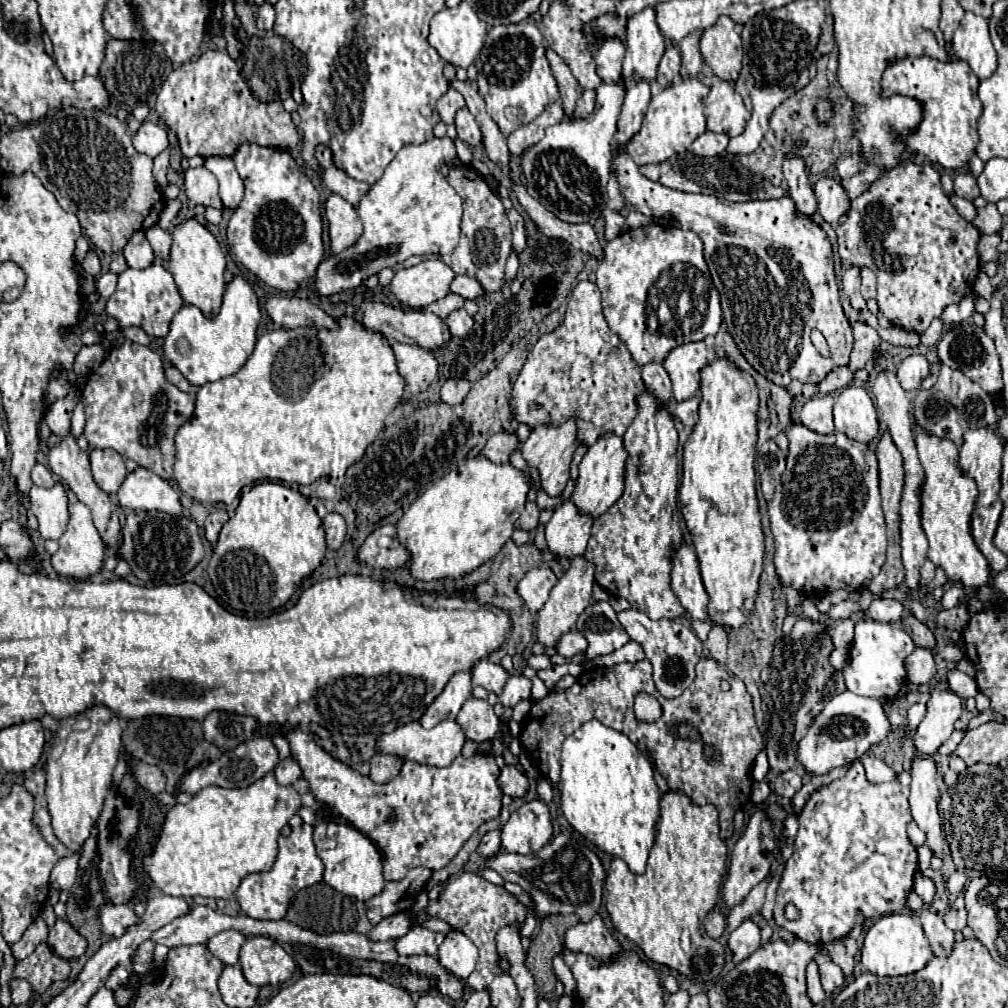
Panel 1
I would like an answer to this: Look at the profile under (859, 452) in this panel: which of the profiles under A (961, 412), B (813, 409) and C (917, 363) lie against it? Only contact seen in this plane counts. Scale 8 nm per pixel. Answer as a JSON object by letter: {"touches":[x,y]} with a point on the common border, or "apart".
{"A":"apart","B":{"touches":[815,430]},"C":"apart"}

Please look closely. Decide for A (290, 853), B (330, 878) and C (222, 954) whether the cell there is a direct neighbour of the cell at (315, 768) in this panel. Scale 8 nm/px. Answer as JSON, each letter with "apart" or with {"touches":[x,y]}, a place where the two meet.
{"A":"apart","B":{"touches":[371,841]},"C":"apart"}

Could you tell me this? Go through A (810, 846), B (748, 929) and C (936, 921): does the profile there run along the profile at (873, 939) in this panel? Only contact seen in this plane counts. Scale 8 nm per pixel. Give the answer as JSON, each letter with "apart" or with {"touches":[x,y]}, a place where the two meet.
{"A":{"touches":[890,913]},"B":"apart","C":{"touches":[926,937]}}

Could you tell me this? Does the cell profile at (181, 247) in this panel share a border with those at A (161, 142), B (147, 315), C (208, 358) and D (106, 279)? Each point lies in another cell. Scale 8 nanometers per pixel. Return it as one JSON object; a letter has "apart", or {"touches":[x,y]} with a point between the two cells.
{"A":"apart","B":{"touches":[175,284]},"C":{"touches":[202,311]},"D":"apart"}

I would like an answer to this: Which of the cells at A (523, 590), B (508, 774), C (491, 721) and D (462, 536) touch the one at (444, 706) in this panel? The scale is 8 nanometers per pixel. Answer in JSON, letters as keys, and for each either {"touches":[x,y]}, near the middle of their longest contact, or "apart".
{"A":"apart","B":"apart","C":{"touches":[461,707]},"D":"apart"}

